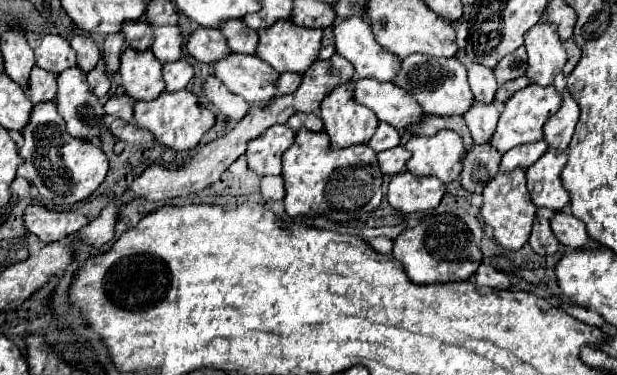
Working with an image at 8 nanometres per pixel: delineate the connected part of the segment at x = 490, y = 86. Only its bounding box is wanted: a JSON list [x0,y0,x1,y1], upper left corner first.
[458,55,498,103]

